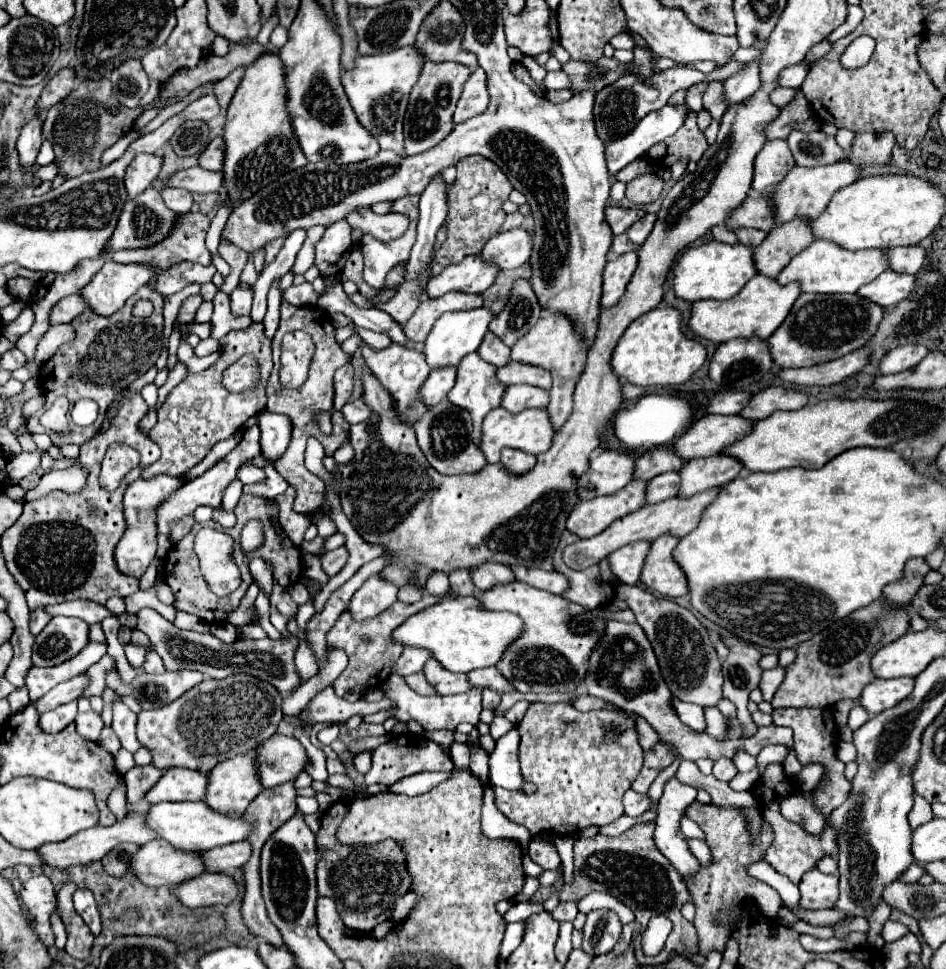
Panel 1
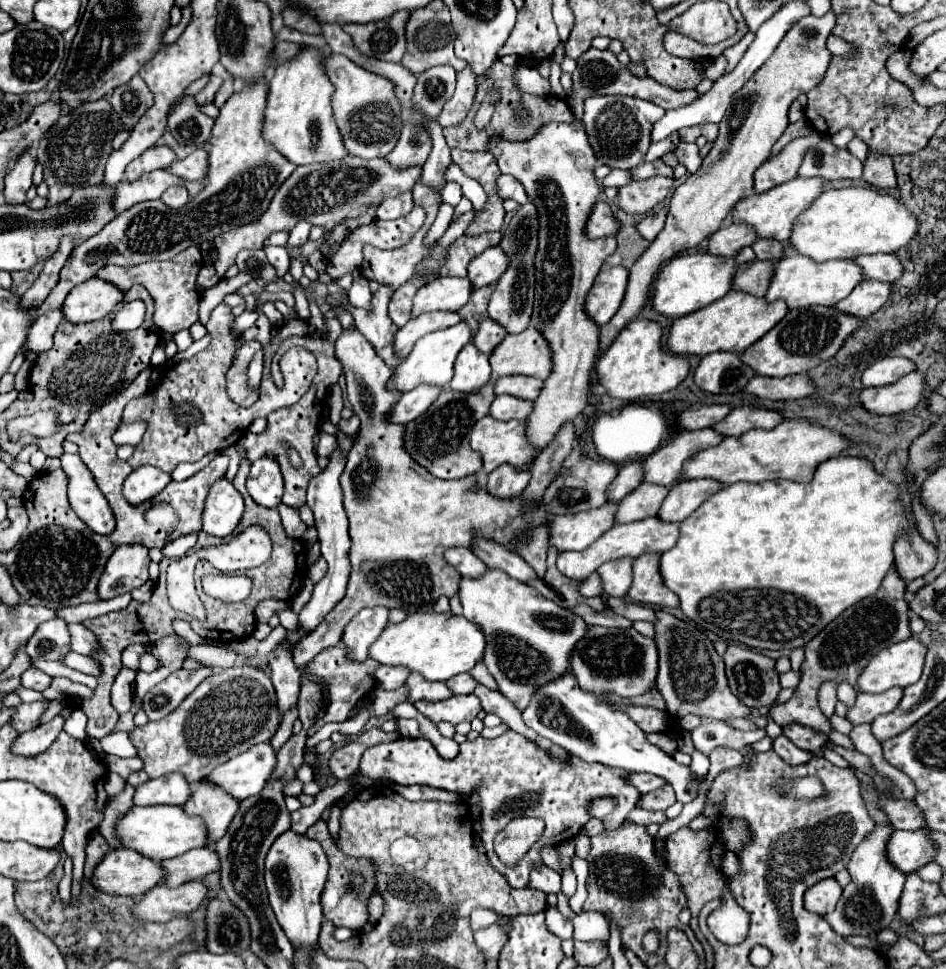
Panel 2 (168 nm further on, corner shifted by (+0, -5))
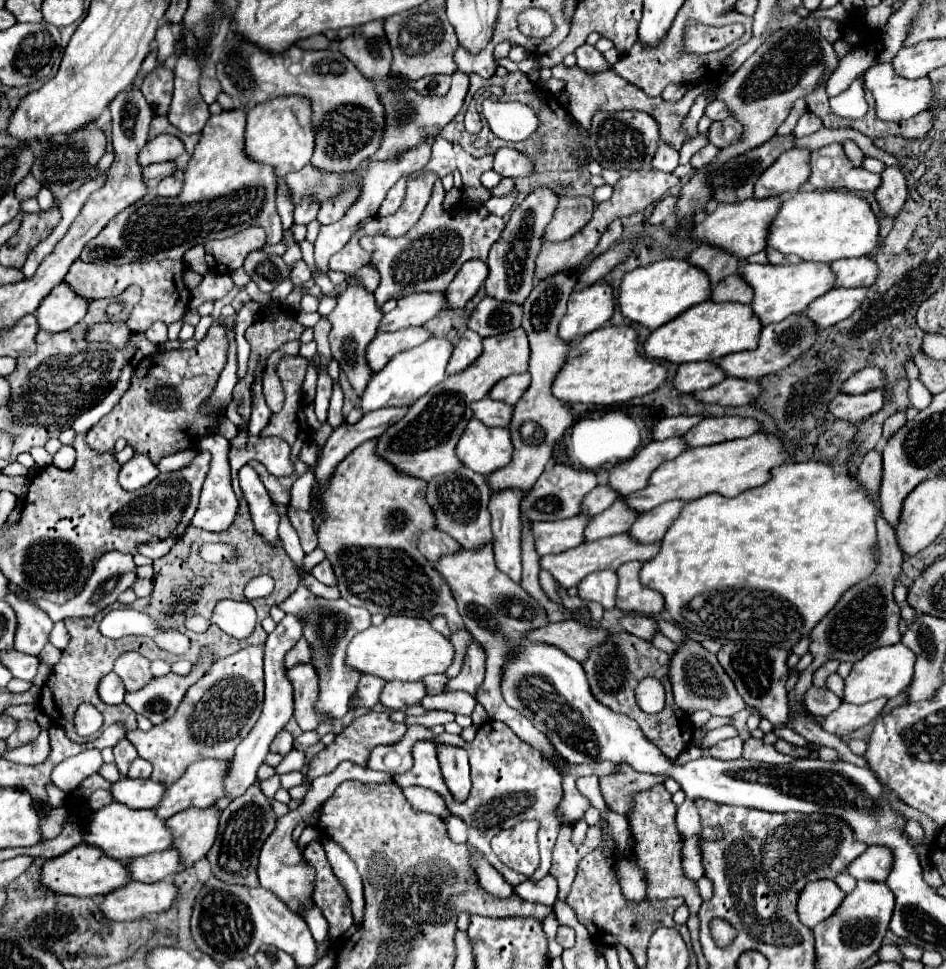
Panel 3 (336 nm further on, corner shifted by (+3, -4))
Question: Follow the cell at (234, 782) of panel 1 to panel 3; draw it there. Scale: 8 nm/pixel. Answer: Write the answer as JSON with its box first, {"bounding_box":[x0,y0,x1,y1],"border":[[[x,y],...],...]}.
{"bounding_box":[166,808,218,868],"border":[[[188,808],[184,812],[178,812],[176,816],[166,820],[168,828],[172,828],[172,848],[184,856],[184,864],[188,868],[206,856],[208,848],[216,840],[216,828],[218,828],[218,810],[216,808]]]}

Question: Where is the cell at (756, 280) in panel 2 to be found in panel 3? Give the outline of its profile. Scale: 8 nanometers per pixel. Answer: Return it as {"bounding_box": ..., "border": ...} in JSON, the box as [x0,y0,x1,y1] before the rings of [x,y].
{"bounding_box":[712,274,754,304],"border":[[[732,274],[724,278],[720,284],[712,288],[712,302],[740,302],[740,304],[750,304],[754,298],[752,288],[738,276]]]}

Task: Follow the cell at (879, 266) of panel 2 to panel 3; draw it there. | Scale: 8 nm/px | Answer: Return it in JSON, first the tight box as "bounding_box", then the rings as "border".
{"bounding_box":[830,256,876,288],"border":[[[864,256],[860,260],[836,260],[830,264],[836,276],[836,288],[856,288],[856,286],[870,286],[876,280],[876,264],[872,258]]]}

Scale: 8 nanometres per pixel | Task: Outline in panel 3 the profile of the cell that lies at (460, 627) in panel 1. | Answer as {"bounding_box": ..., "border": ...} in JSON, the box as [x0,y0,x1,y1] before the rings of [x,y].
{"bounding_box":[346,616,454,680],"border":[[[388,616],[380,626],[370,626],[356,634],[346,650],[346,664],[382,680],[422,680],[426,674],[442,674],[454,658],[454,646],[436,632],[424,618]]]}

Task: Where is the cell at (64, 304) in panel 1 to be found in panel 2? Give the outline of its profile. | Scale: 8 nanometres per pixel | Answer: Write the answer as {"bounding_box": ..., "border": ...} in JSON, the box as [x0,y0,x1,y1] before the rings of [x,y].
{"bounding_box":[27,309,63,353],"border":[[[61,309],[43,313],[29,331],[27,349],[29,351],[39,351],[39,353],[51,349],[51,337],[55,335],[55,329],[59,327],[61,321],[63,321],[63,311]]]}

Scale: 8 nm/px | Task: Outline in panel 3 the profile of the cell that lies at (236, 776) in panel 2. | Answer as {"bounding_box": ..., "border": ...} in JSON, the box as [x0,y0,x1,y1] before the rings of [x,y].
{"bounding_box":[156,760,228,820],"border":[[[200,760],[192,764],[176,784],[164,790],[156,816],[168,820],[188,808],[208,808],[222,798],[222,778],[228,772],[226,760]]]}

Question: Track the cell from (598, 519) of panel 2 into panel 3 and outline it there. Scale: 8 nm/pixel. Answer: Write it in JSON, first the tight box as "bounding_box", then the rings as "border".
{"bounding_box":[530,514,590,556],"border":[[[582,514],[554,522],[532,522],[530,532],[534,536],[536,552],[540,556],[546,556],[576,548],[584,542],[584,528],[588,522],[590,518]]]}

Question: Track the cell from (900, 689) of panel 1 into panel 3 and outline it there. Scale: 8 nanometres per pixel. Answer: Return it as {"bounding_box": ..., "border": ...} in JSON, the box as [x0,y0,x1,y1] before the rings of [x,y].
{"bounding_box":[822,698,888,738],"border":[[[880,698],[880,700],[872,700],[868,704],[856,706],[856,704],[840,704],[838,710],[834,710],[832,714],[828,714],[822,720],[822,730],[836,734],[838,738],[846,738],[848,734],[852,734],[854,730],[870,724],[872,720],[876,720],[884,708],[888,700]]]}

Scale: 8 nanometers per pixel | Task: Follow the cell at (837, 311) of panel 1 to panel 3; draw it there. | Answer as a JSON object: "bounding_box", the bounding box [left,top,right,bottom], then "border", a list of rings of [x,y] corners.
{"bounding_box":[720,314,816,380],"border":[[[800,314],[788,316],[786,320],[782,320],[778,324],[768,324],[762,328],[760,342],[758,342],[756,350],[744,350],[738,354],[728,354],[720,360],[720,368],[724,368],[726,376],[732,376],[732,378],[758,380],[766,374],[780,372],[782,368],[792,364],[796,358],[800,358],[814,344],[814,338],[816,338],[816,328],[806,316],[800,316]]]}

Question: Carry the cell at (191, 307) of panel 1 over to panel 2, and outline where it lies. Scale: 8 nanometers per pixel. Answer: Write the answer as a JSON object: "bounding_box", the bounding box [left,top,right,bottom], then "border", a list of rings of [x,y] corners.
{"bounding_box":[97,245,203,333],"border":[[[191,245],[183,253],[175,255],[171,261],[149,261],[149,263],[139,263],[129,267],[107,265],[97,271],[97,277],[119,285],[119,289],[129,289],[135,283],[143,285],[149,291],[149,295],[155,299],[155,315],[153,315],[155,325],[159,325],[161,331],[165,333],[177,333],[181,329],[189,329],[193,323],[199,321],[201,297],[195,293],[193,285],[201,267],[203,267],[203,259],[201,259],[199,245]]]}

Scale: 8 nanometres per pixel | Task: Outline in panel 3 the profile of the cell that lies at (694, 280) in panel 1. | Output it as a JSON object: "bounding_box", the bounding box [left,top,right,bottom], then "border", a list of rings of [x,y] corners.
{"bounding_box":[618,260,710,330],"border":[[[660,260],[624,274],[618,292],[618,306],[624,318],[642,324],[648,330],[656,330],[690,306],[708,300],[708,296],[710,280],[706,272],[700,272],[700,268],[694,268],[686,260]]]}

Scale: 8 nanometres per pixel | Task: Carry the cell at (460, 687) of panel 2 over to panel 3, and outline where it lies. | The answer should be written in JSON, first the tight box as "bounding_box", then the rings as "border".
{"bounding_box":[424,674,448,694],"border":[[[432,674],[424,678],[424,686],[426,686],[426,694],[438,694],[444,690],[448,678],[444,674]]]}

